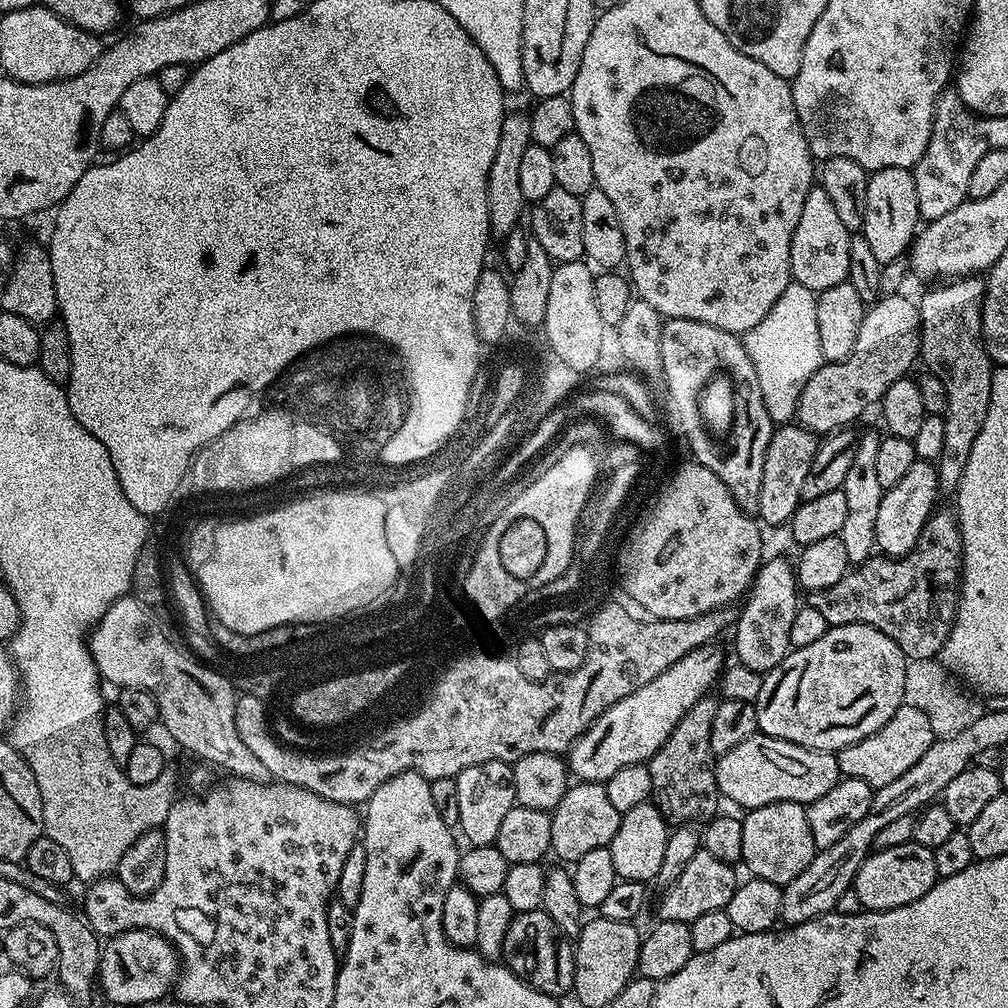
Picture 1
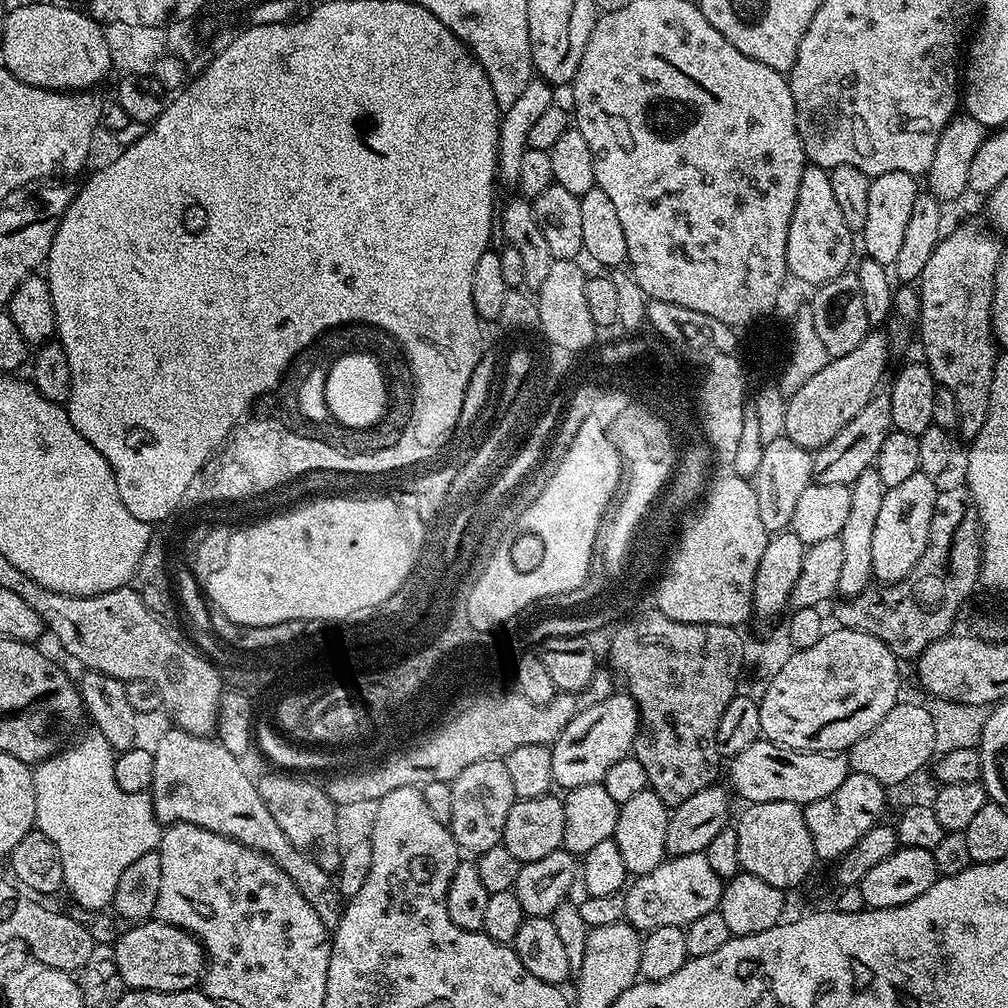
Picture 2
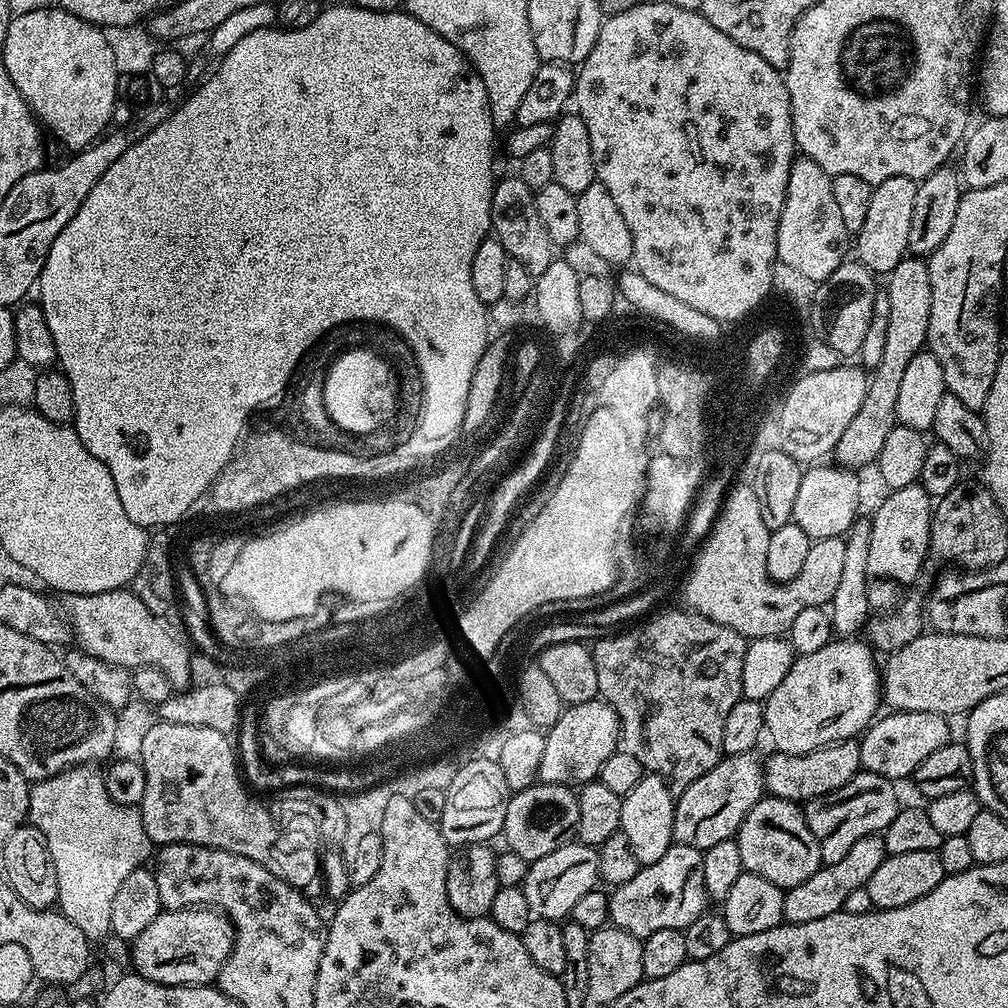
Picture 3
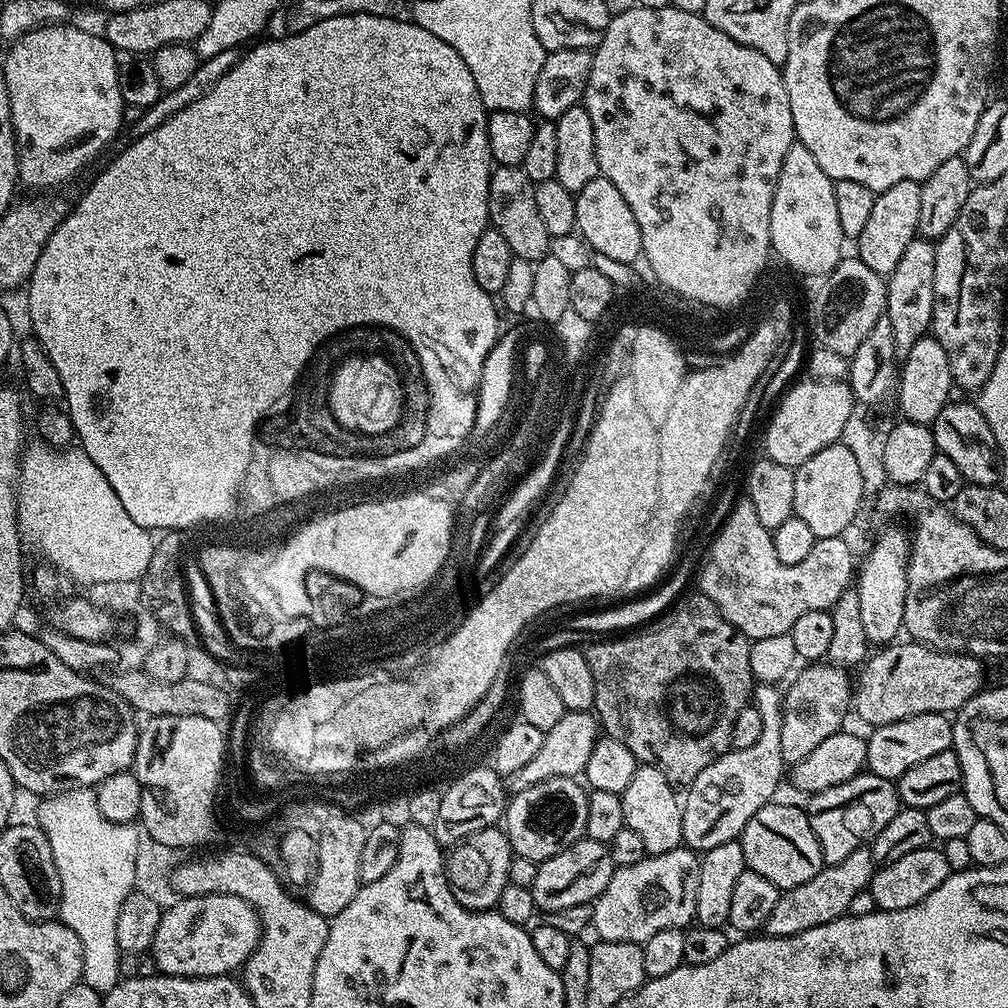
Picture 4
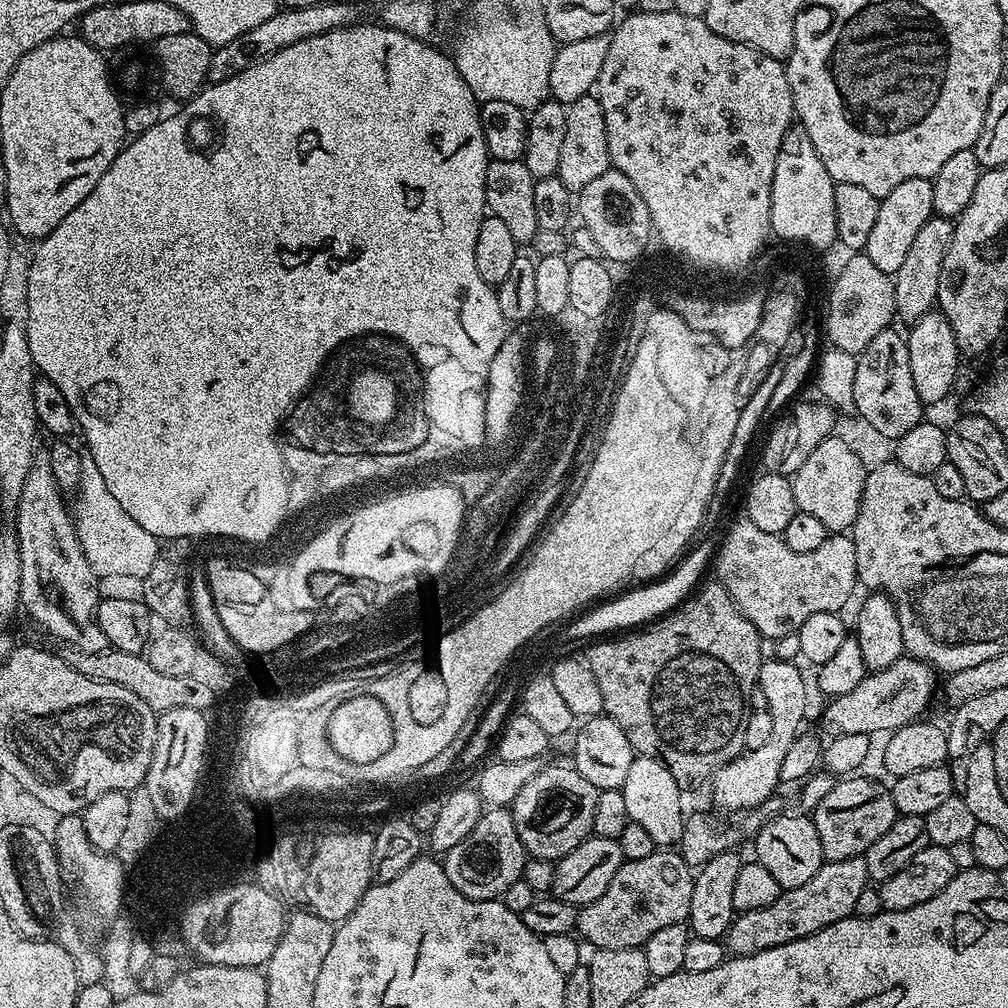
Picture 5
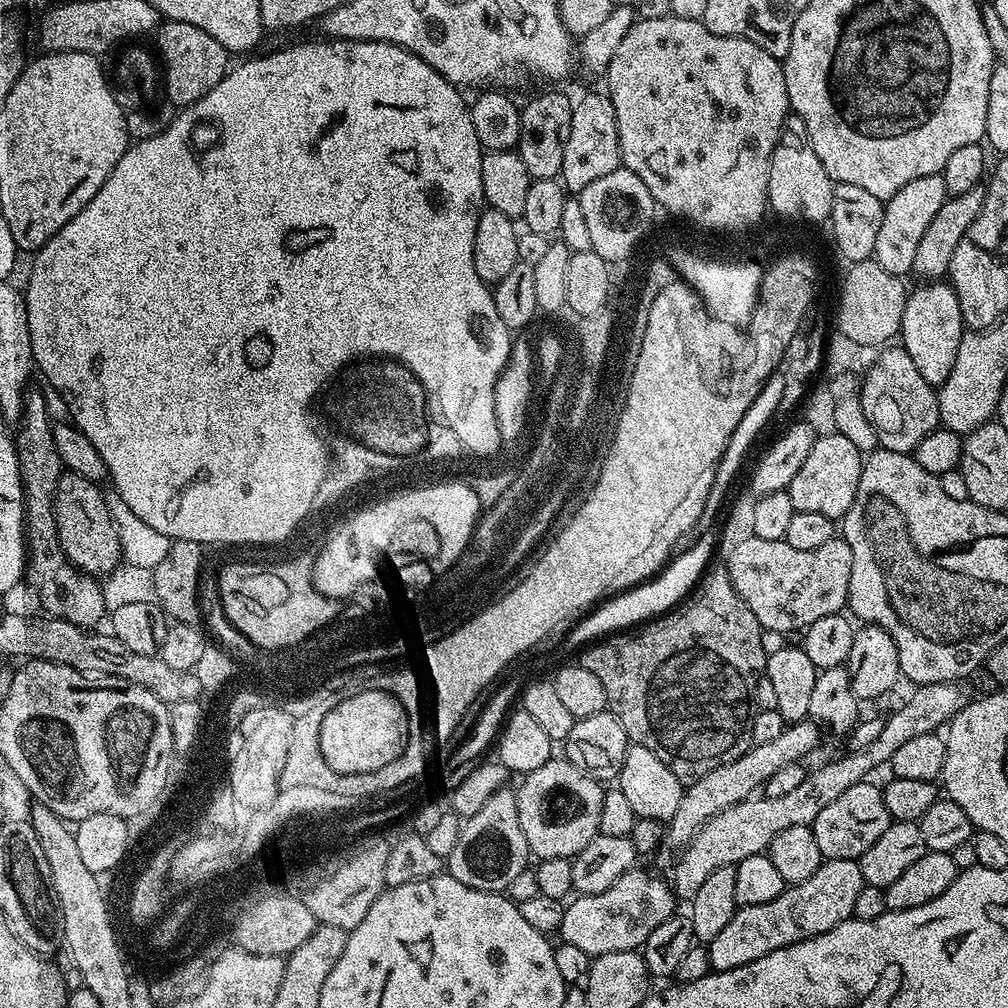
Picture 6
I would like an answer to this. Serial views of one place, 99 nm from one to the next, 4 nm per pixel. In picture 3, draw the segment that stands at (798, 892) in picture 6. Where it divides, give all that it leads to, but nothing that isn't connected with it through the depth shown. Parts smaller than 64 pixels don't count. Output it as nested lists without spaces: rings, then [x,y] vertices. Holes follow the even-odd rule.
[[[883,835],[858,838],[858,842],[854,842],[854,846],[850,846],[850,850],[840,861],[824,864],[817,872],[810,874],[810,878],[806,878],[806,882],[798,882],[798,886],[785,891],[785,921],[790,924],[815,922],[818,918],[826,918],[830,914],[841,911],[846,902],[846,894],[868,885],[870,878],[874,875],[874,870],[878,870],[878,866],[882,866],[882,862],[888,856]]]

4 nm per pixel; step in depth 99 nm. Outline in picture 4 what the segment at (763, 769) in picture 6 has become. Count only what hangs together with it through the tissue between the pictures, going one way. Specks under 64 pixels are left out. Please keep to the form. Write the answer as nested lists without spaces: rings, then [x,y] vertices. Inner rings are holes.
[[[913,640],[905,641],[885,645],[877,651],[879,652],[877,656],[876,653],[869,655],[859,669],[860,677],[855,677],[850,708],[854,716],[856,712],[857,718],[865,720],[868,726],[898,722],[914,714],[930,714],[931,712],[955,714],[963,709],[966,702],[970,702],[970,698],[974,698],[977,692],[985,687],[985,661],[981,657],[970,656],[966,652],[942,652]]]

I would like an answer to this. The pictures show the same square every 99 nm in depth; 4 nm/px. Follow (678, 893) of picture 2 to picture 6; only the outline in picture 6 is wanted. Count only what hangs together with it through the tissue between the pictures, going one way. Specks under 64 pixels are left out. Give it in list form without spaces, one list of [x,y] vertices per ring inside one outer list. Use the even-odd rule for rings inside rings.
[[[637,866],[622,874],[622,878],[618,878],[610,890],[602,890],[602,894],[577,895],[576,901],[565,907],[559,939],[586,950],[590,958],[643,949],[646,938],[654,934],[656,927],[662,926],[666,918],[677,915],[678,897],[665,877],[664,881],[652,872],[643,872],[642,868]]]

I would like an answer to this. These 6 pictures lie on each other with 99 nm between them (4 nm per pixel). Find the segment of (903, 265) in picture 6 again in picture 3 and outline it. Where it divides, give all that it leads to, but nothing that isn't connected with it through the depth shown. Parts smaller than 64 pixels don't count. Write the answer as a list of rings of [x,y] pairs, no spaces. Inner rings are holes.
[[[886,178],[886,182],[875,185],[870,198],[870,211],[866,213],[866,223],[860,232],[854,236],[854,256],[860,263],[874,274],[887,274],[909,255],[908,243],[910,242],[910,221],[914,215],[914,194],[916,193],[917,181],[910,178]]]

